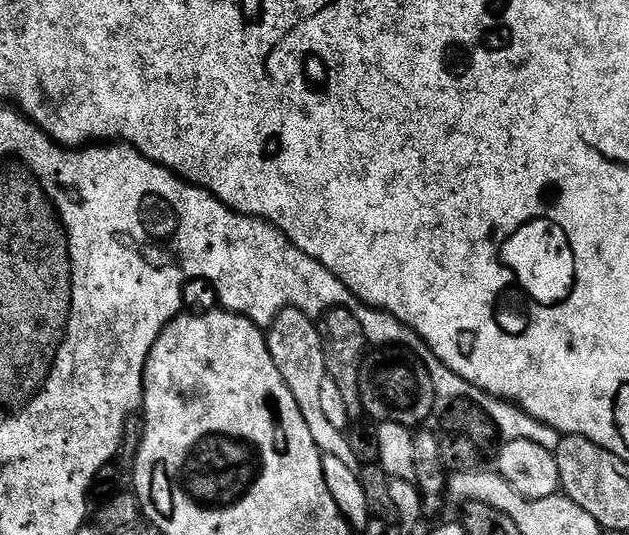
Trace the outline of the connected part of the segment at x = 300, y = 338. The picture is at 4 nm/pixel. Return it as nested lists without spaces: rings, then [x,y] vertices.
[[[287,307],[275,316],[271,326],[266,328],[265,334],[271,360],[277,365],[281,377],[285,377],[285,385],[289,385],[289,393],[293,393],[293,401],[297,401],[297,409],[301,409],[309,425],[309,433],[313,433],[313,441],[318,445],[320,452],[323,455],[337,457],[340,461],[345,461],[345,465],[355,467],[357,461],[350,441],[343,436],[344,432],[340,428],[334,427],[325,418],[325,413],[319,407],[321,393],[325,390],[325,384],[329,378],[325,369],[316,320],[304,311],[298,311],[295,307]]]

